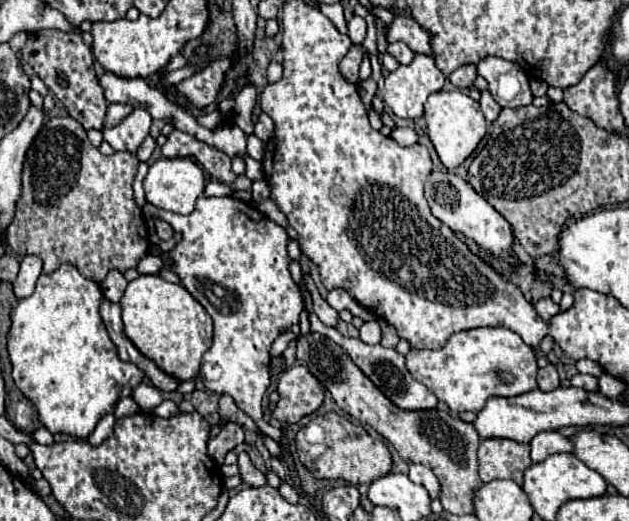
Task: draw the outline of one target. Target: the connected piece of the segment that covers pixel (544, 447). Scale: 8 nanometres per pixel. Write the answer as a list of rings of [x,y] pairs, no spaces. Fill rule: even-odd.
[[[542,431],[530,441],[530,457],[534,463],[542,463],[546,457],[554,453],[570,453],[572,443],[568,437],[556,433],[556,431]]]

